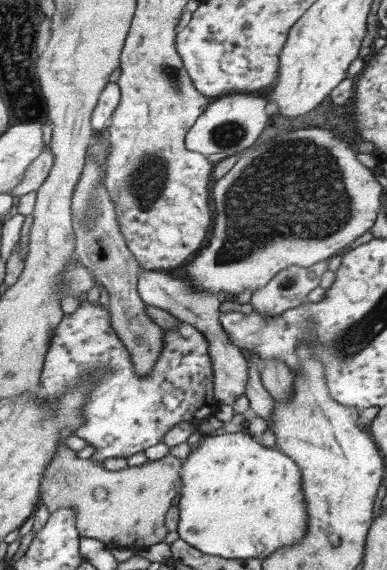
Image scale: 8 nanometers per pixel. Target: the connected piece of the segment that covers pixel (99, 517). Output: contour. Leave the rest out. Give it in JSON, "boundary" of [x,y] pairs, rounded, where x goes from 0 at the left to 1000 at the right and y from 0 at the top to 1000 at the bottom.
{"boundary":[[[160,774],[145,782],[145,793],[129,814],[119,819],[106,842],[103,879],[116,884],[121,896],[137,900],[160,889],[181,889],[196,904],[196,926],[207,942],[238,942],[266,953],[302,956],[395,956],[421,951],[434,935],[426,921],[432,896],[447,875],[468,861],[465,823],[473,805],[432,796],[411,807],[380,809],[362,818],[331,818],[305,826],[282,826],[251,814],[235,804],[209,805],[196,791],[183,789]]]}

